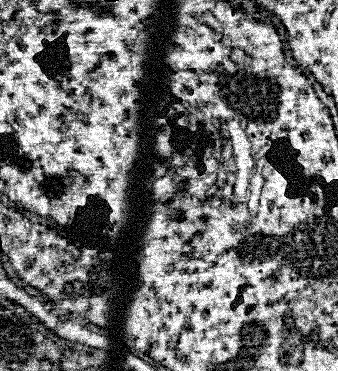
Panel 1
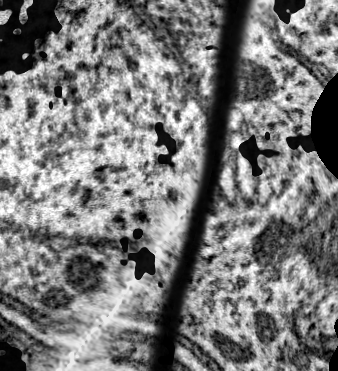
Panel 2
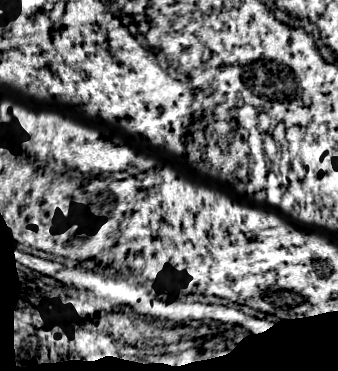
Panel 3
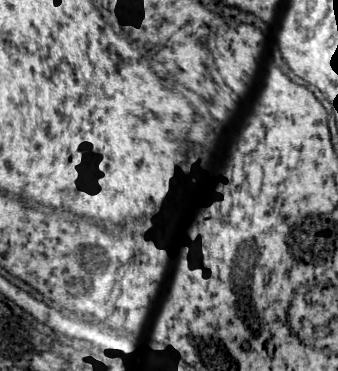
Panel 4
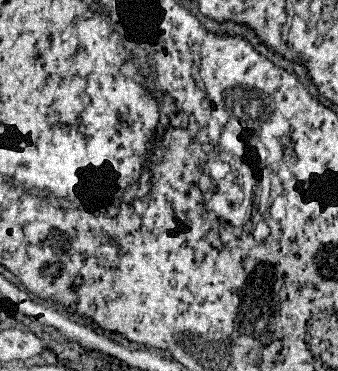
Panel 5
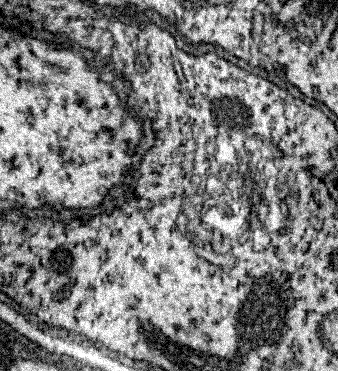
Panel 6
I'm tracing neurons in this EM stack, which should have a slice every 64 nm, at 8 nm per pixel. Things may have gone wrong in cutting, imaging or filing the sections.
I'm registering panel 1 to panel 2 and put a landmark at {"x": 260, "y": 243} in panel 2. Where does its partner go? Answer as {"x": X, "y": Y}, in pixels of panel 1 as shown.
{"x": 239, "y": 249}

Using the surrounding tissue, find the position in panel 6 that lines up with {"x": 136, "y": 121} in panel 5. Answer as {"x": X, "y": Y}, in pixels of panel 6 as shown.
{"x": 131, "y": 142}

